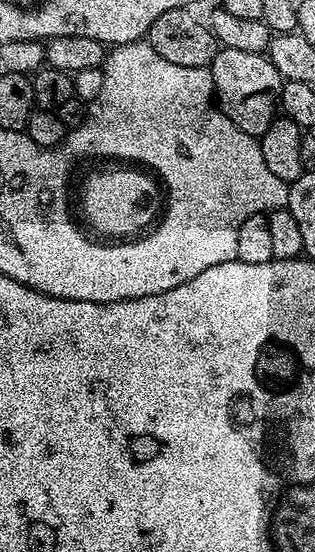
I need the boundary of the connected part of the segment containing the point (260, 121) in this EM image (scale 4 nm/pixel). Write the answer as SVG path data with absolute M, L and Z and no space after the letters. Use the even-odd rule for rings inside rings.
M217 48L210 66L215 100L221 111L246 135L259 138L277 116L280 103L280 88L284 86L278 67L268 56L254 51L234 51Z

